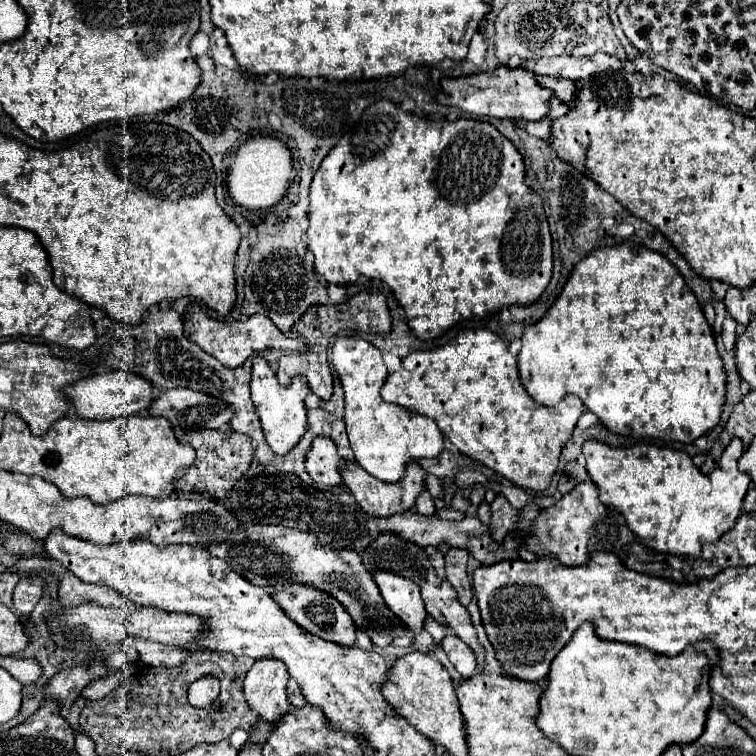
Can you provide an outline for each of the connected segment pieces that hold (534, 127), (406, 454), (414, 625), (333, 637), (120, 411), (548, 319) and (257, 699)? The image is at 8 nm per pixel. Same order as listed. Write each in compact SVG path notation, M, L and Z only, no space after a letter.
M543 118L539 122L527 122L525 130L537 138L543 138L543 140L549 140L551 138L551 120L549 118Z
M337 336L333 344L333 366L345 390L345 424L355 460L375 478L397 482L403 478L405 464L417 458L433 458L443 450L443 432L431 418L411 414L395 404L381 400L379 390L387 376L381 350L363 338Z
M371 570L371 574L389 610L395 612L409 630L419 632L427 616L421 594L419 594L419 586L407 580L405 576L391 574L391 570Z
M289 584L287 590L281 590L277 594L279 596L275 596L275 602L283 608L283 612L295 624L305 628L307 632L311 632L323 640L337 642L341 646L355 644L355 622L351 622L351 616L347 614L347 610L343 610L343 606L339 606L339 602L335 598L331 598L331 594L327 594L323 590L315 590L313 586L303 586L303 584Z
M111 370L79 380L73 386L69 386L65 392L75 404L77 416L89 420L111 420L119 416L145 414L151 402L155 400L155 388L151 386L151 382L147 382L147 378L141 378L137 374L115 374Z
M621 242L621 244L615 244L615 246L595 248L591 254L587 254L573 268L567 284L563 286L563 292L559 294L555 304L547 310L547 314L539 322L525 326L521 342L523 342L523 346L521 346L521 352L517 356L521 384L525 386L527 394L537 404L555 406L563 396L575 394L575 396L579 396L583 400L583 404L593 414L597 414L597 418L611 432L625 434L625 436L649 436L649 438L661 438L661 440L675 440L675 442L683 442L683 444L691 444L699 436L713 430L717 426L719 418L721 418L723 402L725 402L727 376L725 376L723 360L721 360L721 356L717 352L715 334L713 334L711 326L707 324L707 318L705 318L695 294L685 286L679 270L661 252L649 250L647 246L635 246L635 244L629 244L629 242Z
M263 658L253 664L245 676L245 700L259 712L261 720L275 722L289 712L287 668L275 658Z

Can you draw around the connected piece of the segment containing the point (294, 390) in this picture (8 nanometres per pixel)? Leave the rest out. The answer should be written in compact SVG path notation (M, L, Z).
M255 356L253 358L251 400L255 402L255 408L257 408L257 414L261 418L261 426L263 426L267 444L271 446L273 452L287 454L299 442L299 438L305 434L305 430L307 430L307 414L305 414L303 400L305 400L307 392L309 392L307 378L295 376L289 386L281 386L277 382L273 370L269 368L267 360L263 356Z

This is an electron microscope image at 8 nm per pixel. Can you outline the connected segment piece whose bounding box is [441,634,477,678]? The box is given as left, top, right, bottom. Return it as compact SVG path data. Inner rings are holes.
M449 634L441 640L441 648L445 650L445 654L449 656L451 664L457 668L457 672L463 676L463 678L469 678L475 674L475 666L477 666L477 660L475 660L475 654L473 650L457 636Z

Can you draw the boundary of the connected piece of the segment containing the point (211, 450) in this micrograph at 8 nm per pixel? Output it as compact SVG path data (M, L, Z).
M197 430L197 432L187 432L181 438L185 444L191 444L197 452L195 462L187 468L187 474L179 478L175 486L175 494L181 498L191 498L191 500L213 500L213 498L223 498L227 490L233 488L235 480L247 472L251 460L253 460L253 444L251 438L239 432L221 432L221 430Z

